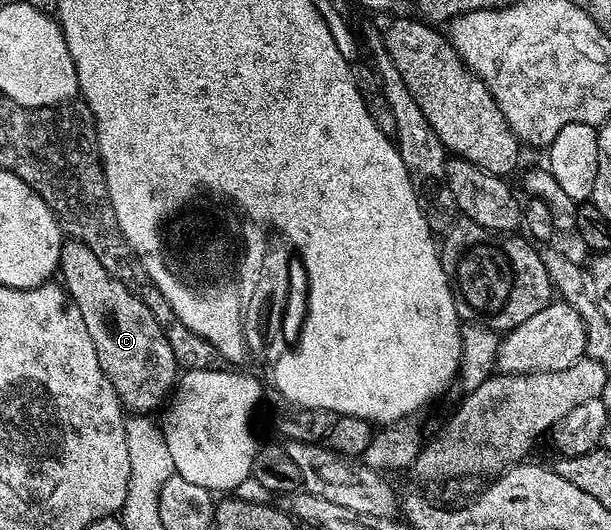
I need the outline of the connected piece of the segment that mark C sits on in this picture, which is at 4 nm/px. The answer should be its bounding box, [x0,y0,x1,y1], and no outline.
[59,240,178,415]

